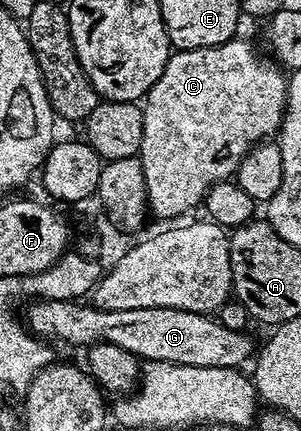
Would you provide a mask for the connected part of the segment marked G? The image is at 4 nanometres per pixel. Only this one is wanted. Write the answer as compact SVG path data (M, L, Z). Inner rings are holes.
M36 299L27 308L27 321L25 320L26 327L30 329L32 333L42 334L44 337L52 336L55 340L64 340L67 344L83 344L82 346L90 346L97 343L112 343L113 346L119 346L122 350L127 350L129 353L137 356L140 361L146 362L149 360L160 360L161 362L173 362L174 364L180 364L181 366L201 366L202 368L234 368L238 369L239 364L243 364L252 359L253 348L251 352L251 340L247 337L246 331L239 331L237 329L229 329L227 326L220 324L218 319L212 318L210 315L201 312L190 312L189 310L177 310L176 308L142 308L141 310L113 310L107 311L105 308L97 308L94 306L88 306L88 308L82 308L82 303L73 300L41 300Z

